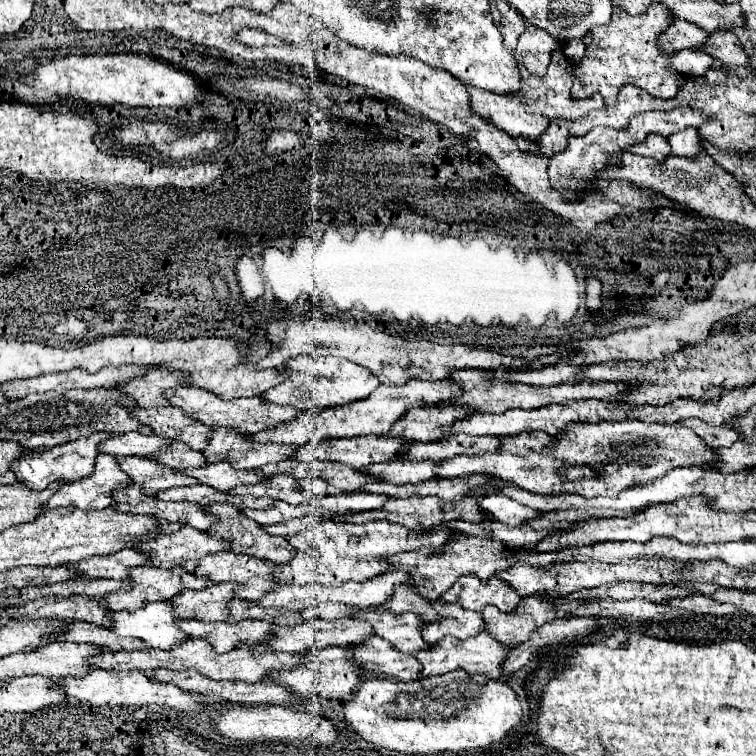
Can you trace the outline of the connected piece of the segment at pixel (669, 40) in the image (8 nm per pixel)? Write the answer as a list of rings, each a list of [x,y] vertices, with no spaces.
[[[675,20],[675,24],[659,36],[659,46],[663,52],[673,52],[673,50],[699,50],[707,42],[709,34],[701,30],[697,24],[691,24],[687,20]]]

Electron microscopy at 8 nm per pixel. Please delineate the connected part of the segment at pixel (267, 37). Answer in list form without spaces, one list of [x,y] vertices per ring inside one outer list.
[[[245,28],[245,30],[239,30],[235,40],[247,44],[247,46],[283,46],[283,40],[279,40],[277,36],[265,32],[265,30],[259,30],[259,28]]]

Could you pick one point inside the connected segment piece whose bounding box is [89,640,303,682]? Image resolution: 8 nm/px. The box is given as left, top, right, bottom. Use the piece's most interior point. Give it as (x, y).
(241, 664)

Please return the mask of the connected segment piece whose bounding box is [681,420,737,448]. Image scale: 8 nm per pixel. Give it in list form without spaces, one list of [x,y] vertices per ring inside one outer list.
[[[687,420],[687,422],[681,422],[683,426],[691,428],[709,448],[719,448],[719,446],[731,446],[737,436],[735,432],[731,432],[729,428],[725,426],[717,426],[717,428],[711,428],[707,424],[703,424],[701,420]]]

